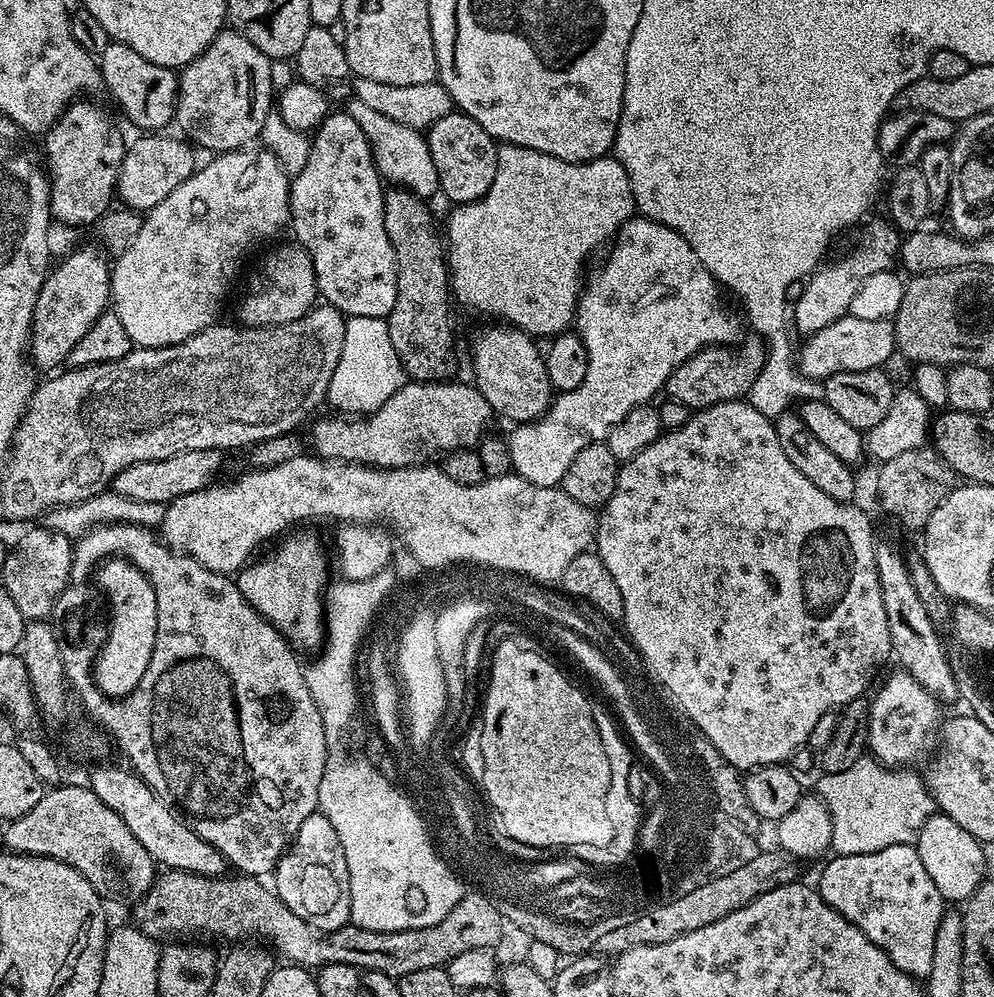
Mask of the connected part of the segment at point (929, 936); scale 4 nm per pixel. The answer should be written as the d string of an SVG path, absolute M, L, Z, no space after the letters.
M895 844L870 854L833 855L831 859L832 861L820 872L818 891L821 898L834 910L847 913L848 903L851 902L856 888L869 884L877 892L876 912L881 920L881 924L876 929L871 929L870 932L873 942L878 947L887 949L888 944L900 944L907 938L906 929L891 924L891 920L899 918L900 908L905 908L908 912L916 912L916 948L891 949L890 955L897 962L916 960L916 965L910 968L911 975L917 978L927 978L930 974L934 936L938 934L938 922L944 917L946 902L942 894L938 894L938 886L934 886L930 874L926 874L926 866L922 866L922 858L918 858L915 847L912 844Z

